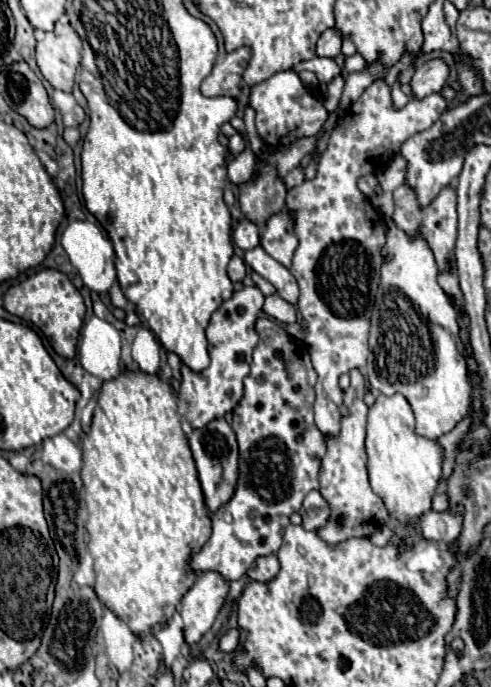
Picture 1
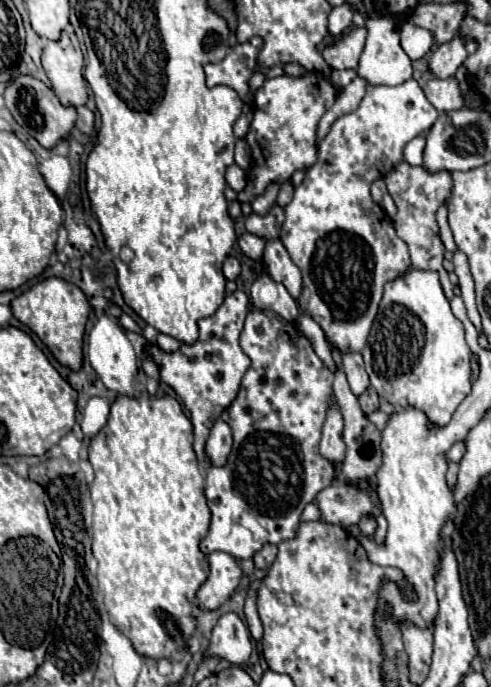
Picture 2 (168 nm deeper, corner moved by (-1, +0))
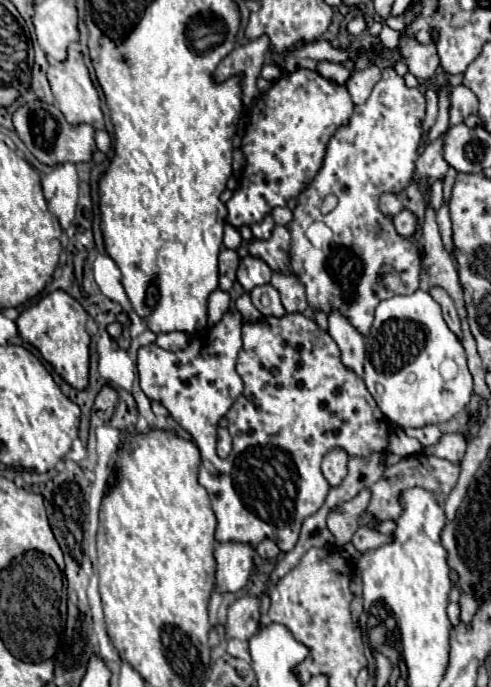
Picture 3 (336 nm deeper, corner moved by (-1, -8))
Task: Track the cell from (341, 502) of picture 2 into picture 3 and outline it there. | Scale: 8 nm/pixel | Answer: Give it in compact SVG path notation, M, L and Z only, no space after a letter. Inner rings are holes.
M417 453L417 455L401 459L397 465L387 467L385 475L371 487L371 503L369 503L369 509L367 509L367 515L365 515L365 523L369 521L371 515L377 517L379 521L387 521L387 519L395 521L397 517L401 517L401 493L405 489L411 489L411 487L417 487L417 485L423 487L423 489L429 489L437 497L437 501L441 501L441 505L443 505L447 495L451 493L451 489L457 483L459 471L461 471L459 463L451 463L451 461L439 459L435 455Z

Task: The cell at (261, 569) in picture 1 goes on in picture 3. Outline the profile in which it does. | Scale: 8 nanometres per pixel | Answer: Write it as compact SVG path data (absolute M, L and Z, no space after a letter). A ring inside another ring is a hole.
M267 537L265 541L261 541L257 545L257 555L261 555L263 559L275 559L279 555L279 547L277 547L277 543L273 539Z

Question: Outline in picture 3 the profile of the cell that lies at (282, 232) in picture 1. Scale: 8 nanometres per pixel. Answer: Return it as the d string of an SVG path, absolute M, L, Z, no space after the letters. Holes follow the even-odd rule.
M273 273L271 285L279 291L281 303L283 303L287 313L303 313L307 309L305 287L299 283L299 279L295 275Z

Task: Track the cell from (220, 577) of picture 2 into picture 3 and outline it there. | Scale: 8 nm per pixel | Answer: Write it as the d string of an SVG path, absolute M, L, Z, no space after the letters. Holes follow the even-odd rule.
M225 541L215 547L217 581L221 591L239 591L245 587L253 569L255 547L249 543Z

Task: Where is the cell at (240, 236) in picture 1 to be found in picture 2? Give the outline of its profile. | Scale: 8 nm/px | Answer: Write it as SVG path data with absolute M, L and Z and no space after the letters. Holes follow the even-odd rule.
M243 233L243 235L239 237L239 247L241 247L241 251L243 251L247 257L259 261L261 255L263 255L265 239L261 239L261 237L253 235L253 233Z

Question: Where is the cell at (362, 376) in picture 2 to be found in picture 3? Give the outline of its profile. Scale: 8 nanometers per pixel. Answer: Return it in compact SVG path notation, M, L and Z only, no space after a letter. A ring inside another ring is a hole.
M337 311L329 313L327 333L339 345L343 353L343 363L353 369L357 375L363 375L363 359L365 359L365 337L349 323L349 319Z

